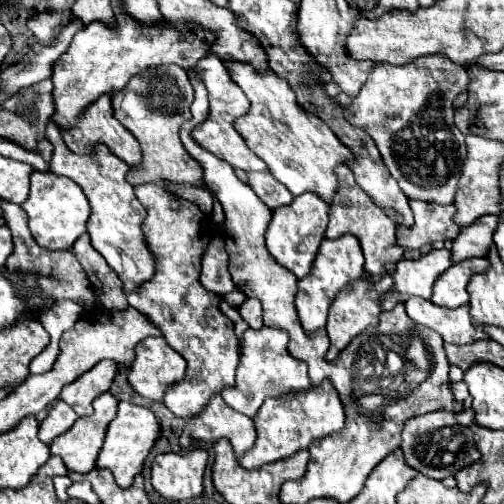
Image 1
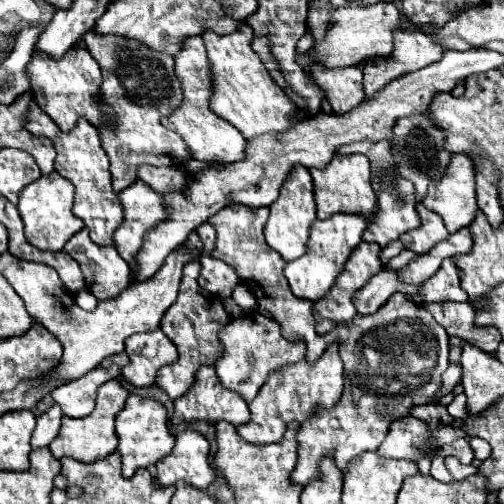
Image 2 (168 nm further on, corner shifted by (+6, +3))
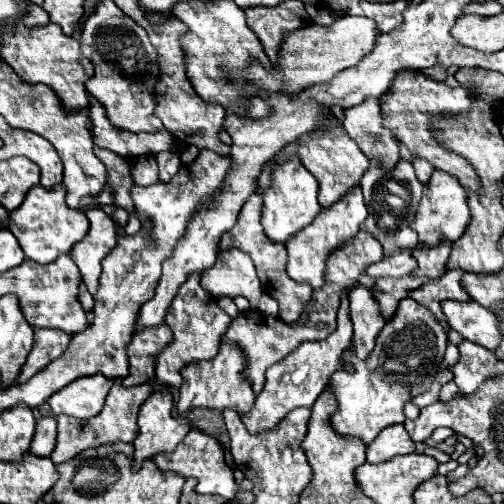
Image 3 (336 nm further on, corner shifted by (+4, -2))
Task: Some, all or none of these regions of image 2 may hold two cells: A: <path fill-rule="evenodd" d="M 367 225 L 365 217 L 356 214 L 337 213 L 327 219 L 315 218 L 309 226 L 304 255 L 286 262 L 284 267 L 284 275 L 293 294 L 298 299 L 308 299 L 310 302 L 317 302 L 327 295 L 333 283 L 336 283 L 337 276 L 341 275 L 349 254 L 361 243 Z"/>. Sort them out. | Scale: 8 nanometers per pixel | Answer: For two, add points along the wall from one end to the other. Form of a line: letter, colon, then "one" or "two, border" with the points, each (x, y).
A: one

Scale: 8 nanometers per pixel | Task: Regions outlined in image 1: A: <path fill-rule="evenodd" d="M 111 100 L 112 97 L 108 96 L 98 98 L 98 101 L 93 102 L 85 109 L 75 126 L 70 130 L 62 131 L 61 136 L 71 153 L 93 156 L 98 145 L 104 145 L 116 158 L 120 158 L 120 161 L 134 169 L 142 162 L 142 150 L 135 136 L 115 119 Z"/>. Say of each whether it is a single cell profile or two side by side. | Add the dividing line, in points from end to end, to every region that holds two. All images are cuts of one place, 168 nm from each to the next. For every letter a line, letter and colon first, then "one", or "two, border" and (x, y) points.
A: one

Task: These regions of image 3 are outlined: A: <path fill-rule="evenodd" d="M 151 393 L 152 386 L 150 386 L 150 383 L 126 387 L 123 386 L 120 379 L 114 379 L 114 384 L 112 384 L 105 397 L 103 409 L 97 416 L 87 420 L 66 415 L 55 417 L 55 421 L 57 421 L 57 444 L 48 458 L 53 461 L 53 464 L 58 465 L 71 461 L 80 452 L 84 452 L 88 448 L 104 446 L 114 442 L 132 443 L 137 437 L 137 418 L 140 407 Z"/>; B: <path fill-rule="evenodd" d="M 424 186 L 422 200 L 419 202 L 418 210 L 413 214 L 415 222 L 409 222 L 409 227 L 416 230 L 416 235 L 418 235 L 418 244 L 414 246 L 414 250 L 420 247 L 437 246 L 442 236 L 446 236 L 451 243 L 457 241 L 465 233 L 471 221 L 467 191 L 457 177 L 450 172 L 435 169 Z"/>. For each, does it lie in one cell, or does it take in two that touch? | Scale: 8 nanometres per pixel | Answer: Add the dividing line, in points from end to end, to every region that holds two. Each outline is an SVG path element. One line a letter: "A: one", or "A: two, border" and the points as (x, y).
A: one
B: one

